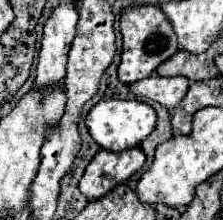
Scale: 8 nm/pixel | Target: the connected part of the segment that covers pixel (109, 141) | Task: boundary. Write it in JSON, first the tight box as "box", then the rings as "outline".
{"box":[85,100,157,152],"outline":[[[101,100],[89,110],[85,118],[85,124],[93,140],[101,148],[113,150],[113,152],[121,152],[125,148],[139,146],[141,140],[145,140],[155,130],[155,122],[157,122],[155,110],[141,100]]]}

